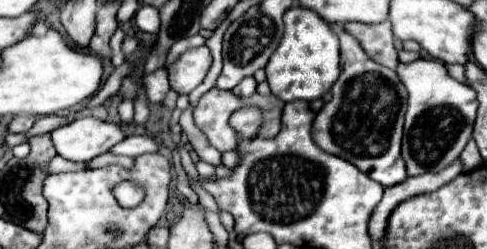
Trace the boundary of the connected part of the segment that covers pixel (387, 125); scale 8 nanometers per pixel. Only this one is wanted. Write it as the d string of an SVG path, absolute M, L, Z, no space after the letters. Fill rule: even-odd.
M342 23L334 25L338 37L340 37L340 77L332 87L332 99L322 107L314 121L314 141L328 153L344 157L352 165L356 165L360 171L370 175L374 181L378 181L382 187L392 187L404 181L406 165L400 157L400 141L402 141L402 125L404 125L404 113L406 113L406 99L408 93L398 79L398 75L382 67L380 63L372 61L364 49L360 49L356 37L352 37ZM380 101L382 111L372 117L372 103Z

